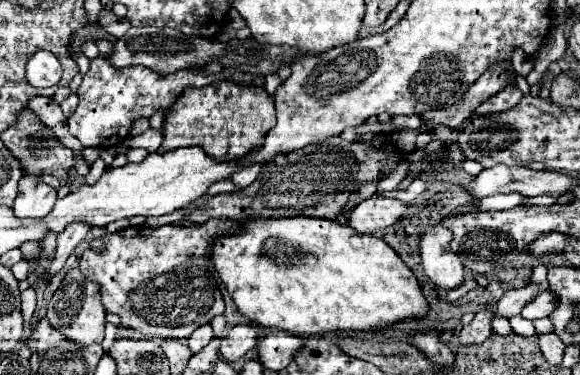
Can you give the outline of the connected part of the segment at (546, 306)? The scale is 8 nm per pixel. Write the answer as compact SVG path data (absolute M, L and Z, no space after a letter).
M545 290L545 292L541 292L539 298L533 300L533 304L527 304L527 306L523 308L521 316L527 318L527 320L537 320L537 318L549 316L555 308L557 308L557 296L551 294L549 290Z

